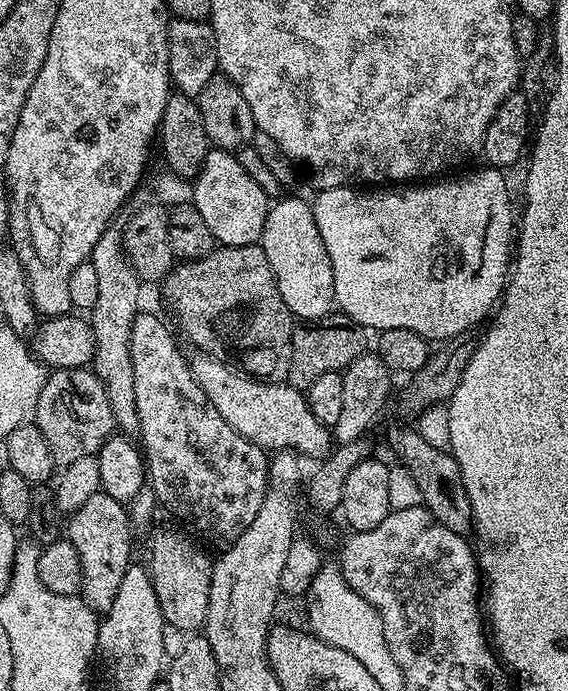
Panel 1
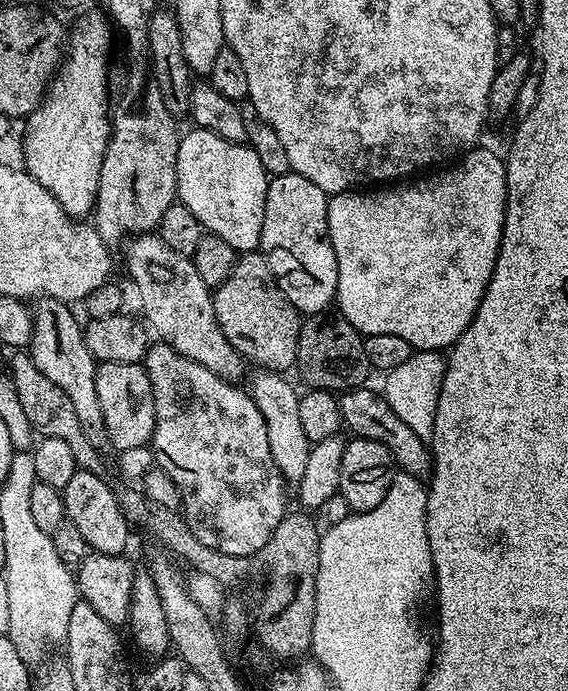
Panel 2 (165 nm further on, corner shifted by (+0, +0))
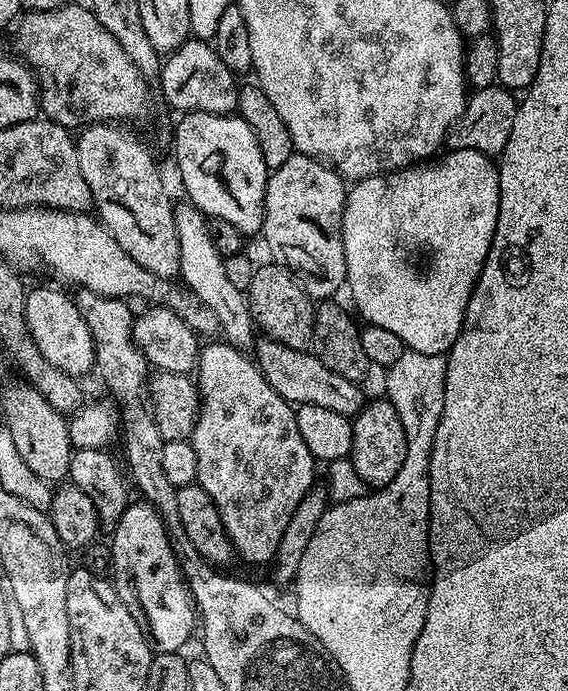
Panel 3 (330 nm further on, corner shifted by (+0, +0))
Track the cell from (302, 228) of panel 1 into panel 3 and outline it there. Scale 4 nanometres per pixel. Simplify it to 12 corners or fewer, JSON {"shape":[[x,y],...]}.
{"shape":[[271,169],[262,236],[313,301],[345,287],[346,181]]}

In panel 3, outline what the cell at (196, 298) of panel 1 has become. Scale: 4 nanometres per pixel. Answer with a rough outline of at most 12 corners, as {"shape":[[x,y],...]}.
{"shape":[[279,262],[246,289],[255,327],[294,350],[311,349],[316,309]]}

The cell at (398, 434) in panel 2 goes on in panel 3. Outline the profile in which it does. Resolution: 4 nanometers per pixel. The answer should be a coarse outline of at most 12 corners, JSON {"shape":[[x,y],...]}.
{"shape":[[260,338],[254,359],[293,406],[349,418],[364,408],[355,380],[311,351]]}

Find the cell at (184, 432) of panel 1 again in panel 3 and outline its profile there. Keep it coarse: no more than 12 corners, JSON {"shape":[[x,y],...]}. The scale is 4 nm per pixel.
{"shape":[[201,347],[195,483],[233,553],[276,555],[317,483],[255,359]]}

